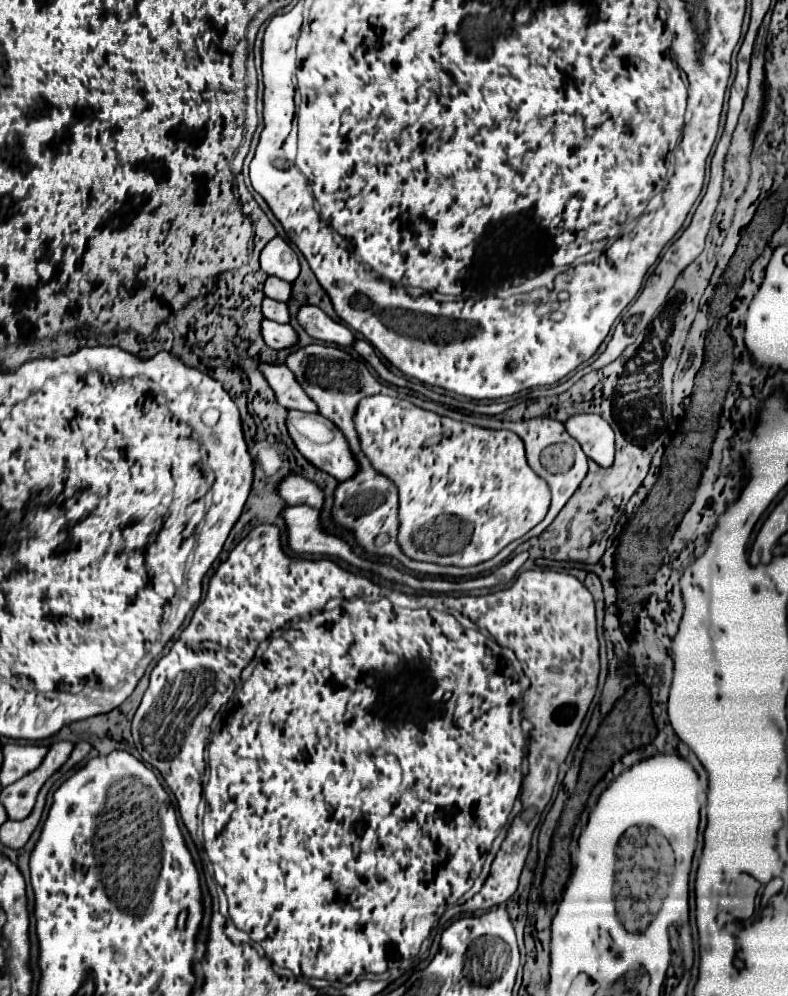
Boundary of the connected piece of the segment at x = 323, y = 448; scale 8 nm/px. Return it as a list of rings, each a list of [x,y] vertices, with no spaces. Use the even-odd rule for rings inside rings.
[[[291,410],[291,412],[289,412],[289,418],[287,418],[287,428],[289,428],[289,434],[291,434],[295,446],[299,448],[299,452],[301,452],[313,466],[317,466],[319,470],[325,470],[327,474],[335,476],[339,482],[349,480],[349,476],[353,476],[353,474],[357,472],[359,464],[357,464],[357,460],[355,460],[355,456],[353,456],[347,440],[345,440],[345,436],[343,436],[343,432],[339,432],[339,428],[335,428],[335,424],[331,424],[331,420],[327,420],[325,416],[321,416],[321,414],[305,414],[305,412]],[[299,422],[303,422],[305,426],[307,426],[307,424],[325,424],[325,426],[333,432],[333,440],[331,440],[331,442],[315,442],[313,438],[309,438],[309,436],[305,434],[305,432],[309,432],[309,430],[303,430],[303,428],[297,426]]]

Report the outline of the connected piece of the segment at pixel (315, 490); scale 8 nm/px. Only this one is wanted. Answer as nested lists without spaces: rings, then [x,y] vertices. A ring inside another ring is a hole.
[[[287,476],[281,484],[279,484],[279,496],[289,504],[289,506],[299,506],[299,504],[307,504],[311,508],[321,510],[323,502],[325,502],[325,494],[323,490],[303,478],[303,476]]]

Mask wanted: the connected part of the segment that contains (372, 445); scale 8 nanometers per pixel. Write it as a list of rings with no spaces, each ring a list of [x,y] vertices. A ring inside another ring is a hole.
[[[391,396],[363,398],[355,412],[355,426],[361,448],[375,470],[389,476],[399,488],[399,544],[409,558],[445,566],[475,566],[525,536],[547,516],[551,490],[531,470],[523,440],[511,430],[491,430],[457,422]]]

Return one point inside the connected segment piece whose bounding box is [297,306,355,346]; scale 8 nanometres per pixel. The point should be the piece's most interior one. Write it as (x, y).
(317, 323)

